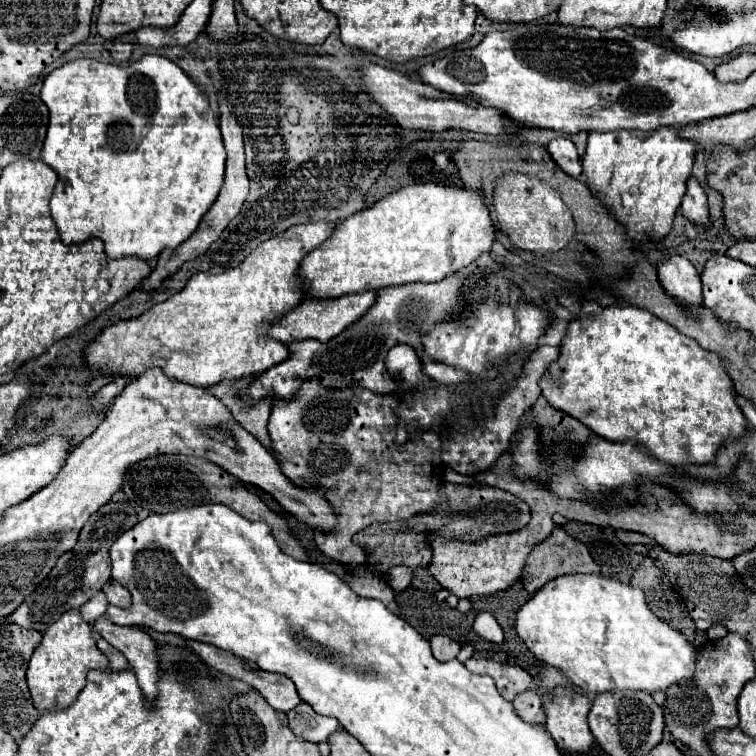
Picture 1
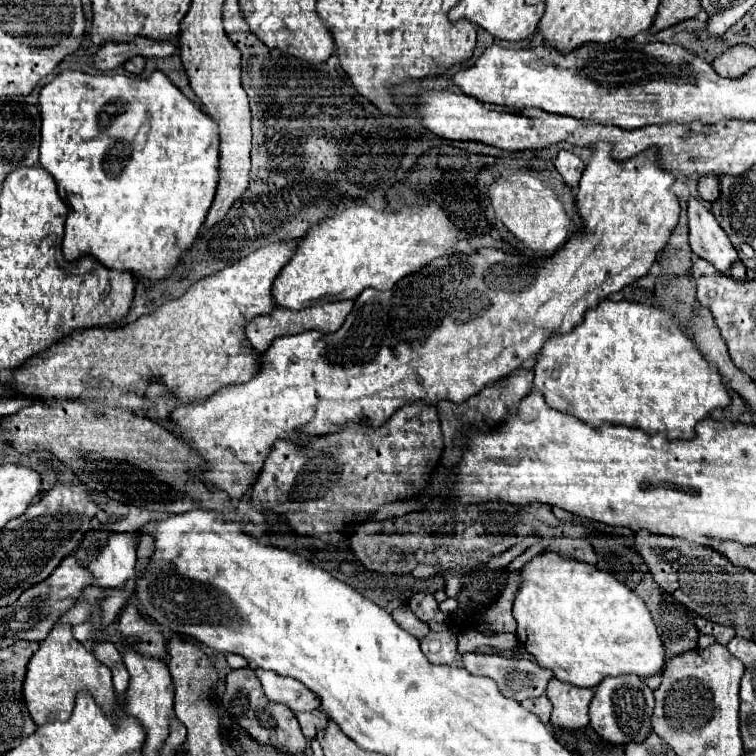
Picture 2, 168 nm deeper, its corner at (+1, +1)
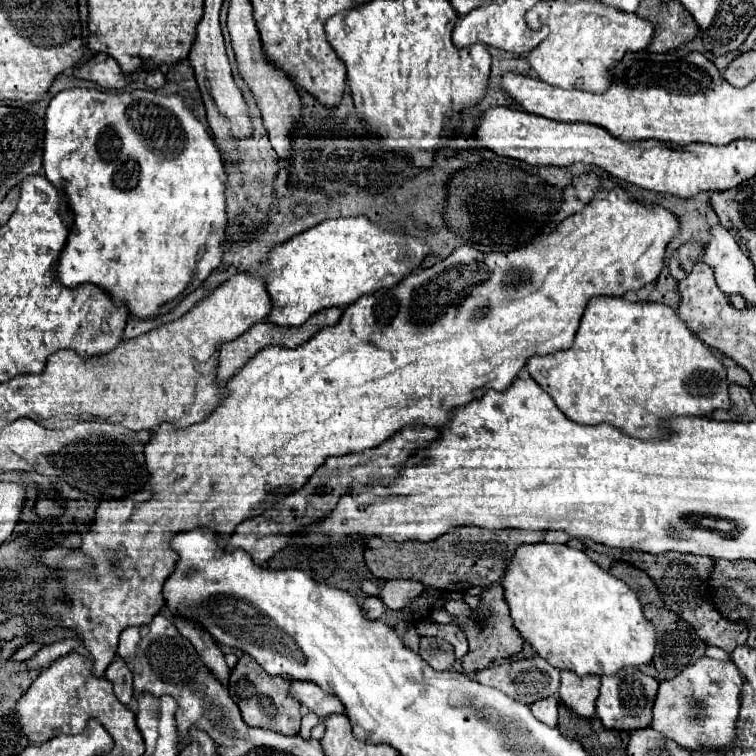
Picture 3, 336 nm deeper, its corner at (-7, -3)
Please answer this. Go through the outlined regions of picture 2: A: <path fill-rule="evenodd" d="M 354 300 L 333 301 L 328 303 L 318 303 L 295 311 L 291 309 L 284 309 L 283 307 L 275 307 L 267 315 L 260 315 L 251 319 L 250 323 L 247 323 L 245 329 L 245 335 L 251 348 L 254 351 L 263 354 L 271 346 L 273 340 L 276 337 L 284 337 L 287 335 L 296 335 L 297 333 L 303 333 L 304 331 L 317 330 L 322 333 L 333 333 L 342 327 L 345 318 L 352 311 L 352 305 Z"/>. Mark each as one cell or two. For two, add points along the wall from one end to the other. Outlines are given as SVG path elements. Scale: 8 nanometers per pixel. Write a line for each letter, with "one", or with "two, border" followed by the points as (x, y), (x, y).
A: one

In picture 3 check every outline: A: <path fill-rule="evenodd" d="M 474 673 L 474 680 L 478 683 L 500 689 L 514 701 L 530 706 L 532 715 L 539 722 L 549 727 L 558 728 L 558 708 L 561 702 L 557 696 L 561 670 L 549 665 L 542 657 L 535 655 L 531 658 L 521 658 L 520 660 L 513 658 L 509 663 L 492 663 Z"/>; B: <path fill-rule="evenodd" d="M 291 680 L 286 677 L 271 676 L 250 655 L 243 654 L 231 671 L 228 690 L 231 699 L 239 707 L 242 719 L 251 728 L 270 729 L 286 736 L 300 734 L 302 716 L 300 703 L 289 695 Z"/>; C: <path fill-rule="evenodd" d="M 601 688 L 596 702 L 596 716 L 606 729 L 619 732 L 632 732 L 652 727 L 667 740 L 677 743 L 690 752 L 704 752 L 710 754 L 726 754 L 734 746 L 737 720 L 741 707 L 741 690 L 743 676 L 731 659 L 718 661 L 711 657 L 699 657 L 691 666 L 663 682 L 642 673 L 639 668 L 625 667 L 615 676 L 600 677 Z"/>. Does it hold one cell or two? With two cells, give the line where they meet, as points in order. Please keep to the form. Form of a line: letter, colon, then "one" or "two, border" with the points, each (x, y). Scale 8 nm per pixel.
A: two, border (556, 697), (554, 695), (545, 696), (530, 706)
B: one
C: two, border (660, 682), (652, 706), (650, 726)

